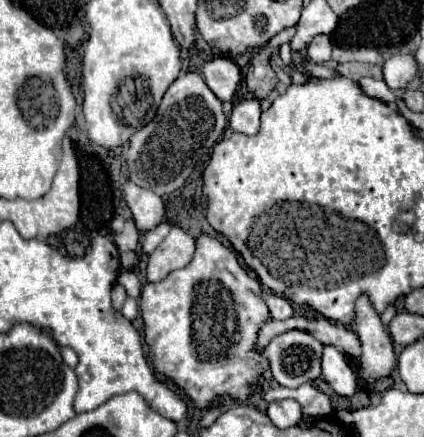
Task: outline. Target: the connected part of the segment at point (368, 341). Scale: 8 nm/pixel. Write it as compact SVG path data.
M366 294L356 300L356 314L350 328L358 334L362 342L360 368L364 380L390 376L396 366L392 338L388 334L388 328L380 322L380 314L374 310Z

